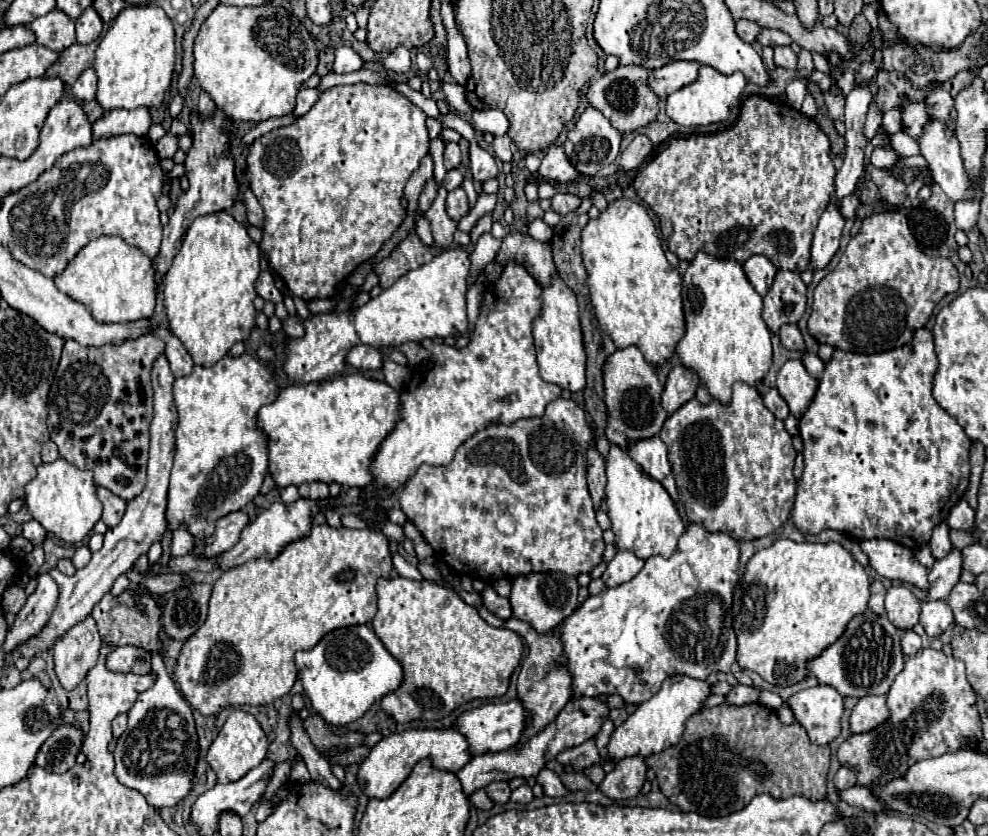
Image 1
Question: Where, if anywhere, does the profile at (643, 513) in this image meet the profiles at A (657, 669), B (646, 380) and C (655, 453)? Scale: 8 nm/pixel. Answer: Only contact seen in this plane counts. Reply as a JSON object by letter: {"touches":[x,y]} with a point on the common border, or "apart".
{"A":{"touches":[674,549]},"B":{"touches":[620,447]},"C":{"touches":[651,476]}}

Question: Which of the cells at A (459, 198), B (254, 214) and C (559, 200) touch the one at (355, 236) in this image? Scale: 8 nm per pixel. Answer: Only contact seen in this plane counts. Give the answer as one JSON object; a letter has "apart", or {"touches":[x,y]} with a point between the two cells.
{"A":"apart","B":{"touches":[260,206]},"C":"apart"}

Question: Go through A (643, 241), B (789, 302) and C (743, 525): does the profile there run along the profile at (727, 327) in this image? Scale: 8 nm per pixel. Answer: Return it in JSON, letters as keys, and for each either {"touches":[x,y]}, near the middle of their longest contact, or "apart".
{"A":{"touches":[683,313]},"B":{"touches":[762,317]},"C":{"touches":[731,391]}}

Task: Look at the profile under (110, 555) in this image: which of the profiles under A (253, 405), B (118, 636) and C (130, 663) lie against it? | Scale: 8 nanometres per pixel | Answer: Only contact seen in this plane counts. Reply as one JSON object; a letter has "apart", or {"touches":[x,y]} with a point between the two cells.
{"A":{"touches":[173,453]},"B":{"touches":[98,602]},"C":"apart"}

